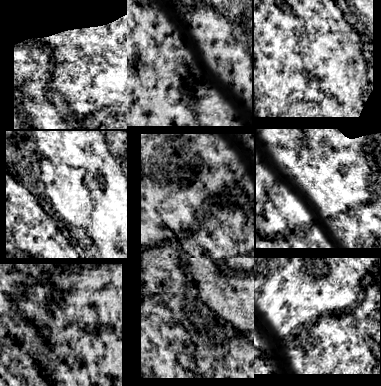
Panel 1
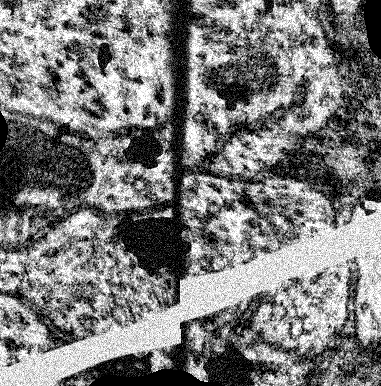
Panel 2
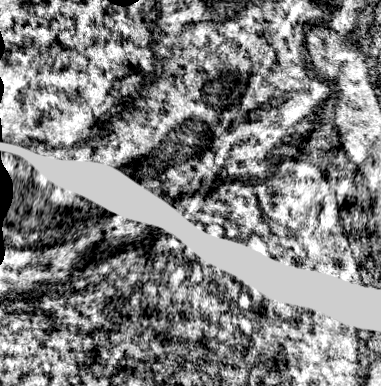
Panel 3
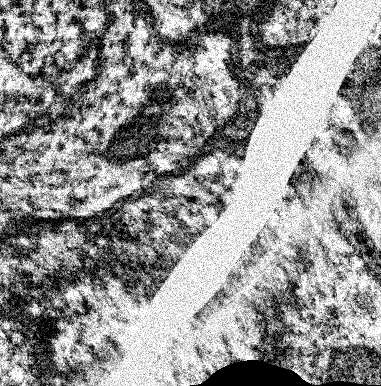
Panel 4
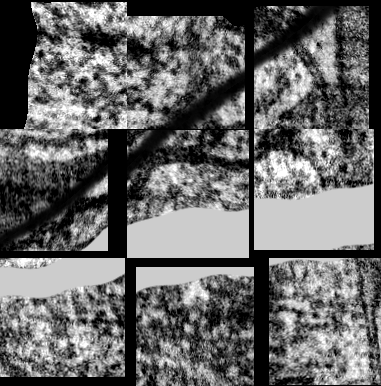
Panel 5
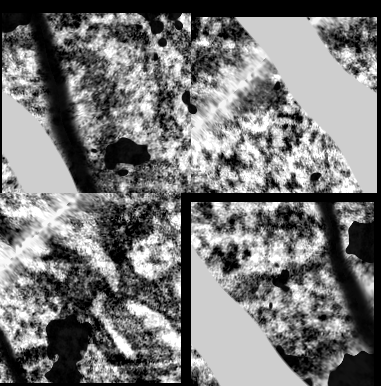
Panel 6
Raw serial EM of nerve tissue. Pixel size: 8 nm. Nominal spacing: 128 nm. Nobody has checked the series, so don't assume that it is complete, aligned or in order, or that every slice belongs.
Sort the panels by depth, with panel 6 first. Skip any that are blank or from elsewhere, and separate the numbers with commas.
6, 1, 4, 3, 5, 2

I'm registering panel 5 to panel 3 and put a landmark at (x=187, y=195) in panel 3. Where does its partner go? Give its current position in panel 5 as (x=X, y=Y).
(x=155, y=161)

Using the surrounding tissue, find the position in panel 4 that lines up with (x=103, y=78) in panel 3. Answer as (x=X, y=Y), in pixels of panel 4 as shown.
(x=47, y=102)

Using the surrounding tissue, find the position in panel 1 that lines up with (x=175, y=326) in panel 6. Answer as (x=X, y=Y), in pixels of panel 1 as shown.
(x=96, y=164)

